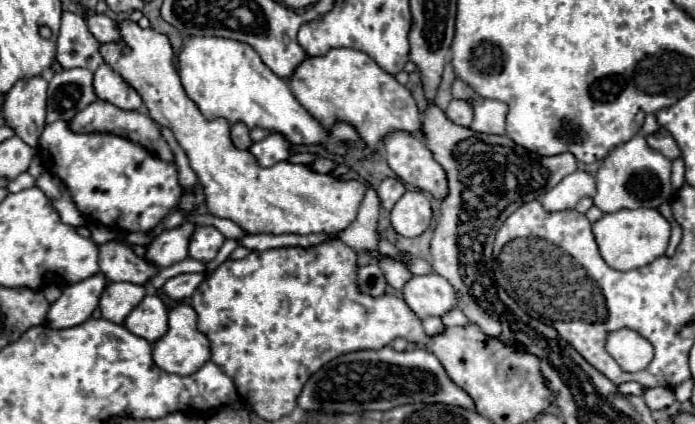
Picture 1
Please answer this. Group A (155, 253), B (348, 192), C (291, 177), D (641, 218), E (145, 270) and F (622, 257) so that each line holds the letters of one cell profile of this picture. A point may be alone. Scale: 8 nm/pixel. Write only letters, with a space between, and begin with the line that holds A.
A
B C
D F
E

